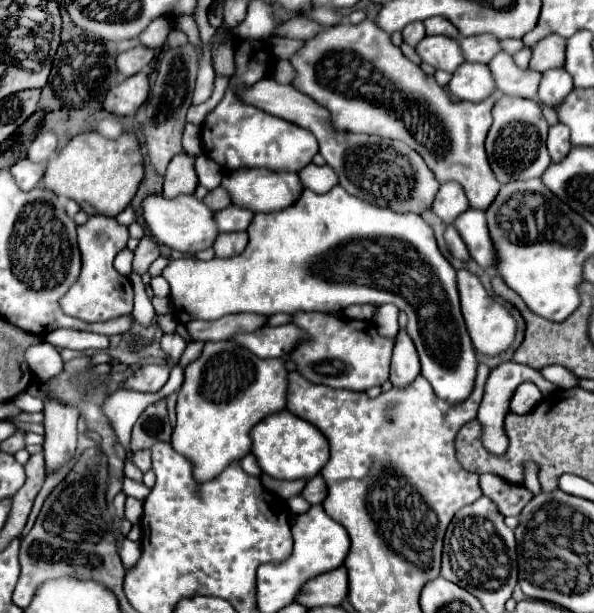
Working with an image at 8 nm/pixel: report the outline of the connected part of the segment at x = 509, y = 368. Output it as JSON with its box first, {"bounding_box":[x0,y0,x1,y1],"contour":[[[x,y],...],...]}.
{"bounding_box":[479,362,555,456],"contour":[[[517,362],[499,364],[499,366],[491,372],[491,376],[489,376],[489,380],[487,380],[485,396],[483,396],[483,402],[481,402],[481,408],[479,408],[479,420],[481,420],[481,424],[483,424],[483,444],[485,444],[485,448],[487,448],[489,452],[493,452],[493,454],[499,454],[499,456],[501,456],[501,454],[505,454],[505,450],[507,450],[507,444],[509,444],[509,442],[507,442],[505,430],[503,430],[503,418],[505,418],[505,414],[509,412],[509,402],[511,402],[511,398],[513,398],[513,394],[515,394],[515,390],[517,390],[517,386],[523,384],[523,382],[533,382],[533,384],[541,390],[543,396],[547,396],[547,394],[551,394],[551,392],[555,390],[555,384],[551,384],[549,380],[545,380],[539,370],[535,370],[535,368],[531,368],[531,366],[525,366],[525,364],[517,364]]]}

